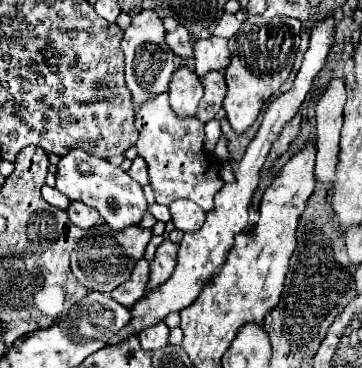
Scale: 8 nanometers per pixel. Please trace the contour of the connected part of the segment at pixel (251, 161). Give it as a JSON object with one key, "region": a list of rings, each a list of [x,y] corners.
{"region":[[[326,18],[322,20],[320,24],[316,24],[316,28],[312,30],[312,36],[310,36],[310,46],[304,54],[304,60],[302,60],[302,68],[300,72],[296,74],[296,80],[294,80],[294,86],[280,94],[266,110],[264,114],[264,120],[262,120],[262,126],[256,134],[256,138],[252,140],[252,144],[248,146],[244,158],[238,162],[238,168],[236,168],[236,182],[234,184],[224,184],[224,188],[220,188],[220,192],[214,196],[214,208],[206,214],[206,222],[200,230],[196,232],[186,232],[182,242],[180,242],[180,250],[178,250],[178,266],[174,270],[174,274],[170,276],[170,280],[160,286],[158,290],[154,290],[152,294],[148,294],[146,298],[138,300],[132,308],[132,320],[126,328],[122,328],[118,334],[114,334],[110,338],[108,344],[120,344],[122,340],[126,340],[128,336],[132,334],[138,334],[142,332],[146,326],[152,326],[160,320],[164,320],[170,312],[176,312],[176,310],[182,310],[186,306],[190,306],[198,294],[202,292],[206,280],[210,280],[218,270],[220,266],[224,264],[226,256],[228,256],[228,250],[232,248],[234,244],[234,236],[238,232],[242,232],[248,224],[248,206],[250,206],[250,200],[252,200],[252,194],[260,182],[260,168],[270,152],[270,146],[274,144],[274,140],[280,136],[284,124],[300,110],[300,104],[304,102],[310,86],[312,86],[312,80],[314,76],[322,70],[324,62],[326,62],[326,56],[328,56],[328,50],[332,46],[332,40],[334,40],[334,32],[336,32],[336,18]]]}

